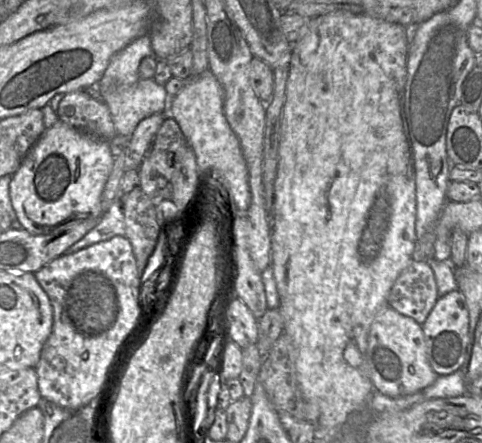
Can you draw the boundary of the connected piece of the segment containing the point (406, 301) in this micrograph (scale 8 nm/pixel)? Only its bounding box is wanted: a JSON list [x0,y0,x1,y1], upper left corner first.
[389,260,438,325]

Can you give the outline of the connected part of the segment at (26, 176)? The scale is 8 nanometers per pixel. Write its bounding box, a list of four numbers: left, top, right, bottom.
[9,119,113,235]

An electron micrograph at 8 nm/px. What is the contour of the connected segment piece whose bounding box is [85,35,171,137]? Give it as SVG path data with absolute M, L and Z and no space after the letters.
M143 35L115 53L101 80L85 90L92 96L98 96L108 106L116 136L131 137L138 123L144 118L157 113L169 114L171 97L164 86L157 84L153 78L142 79L139 76L140 62L146 57L155 56L149 36Z

